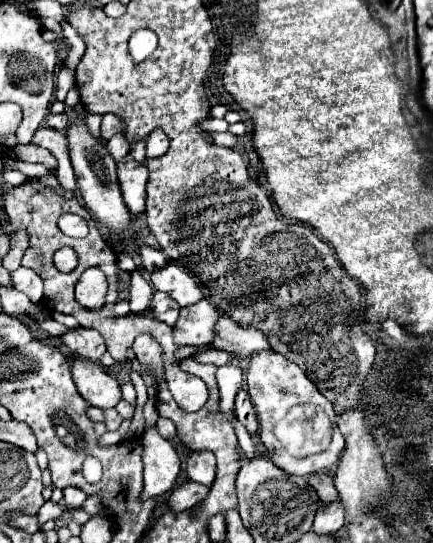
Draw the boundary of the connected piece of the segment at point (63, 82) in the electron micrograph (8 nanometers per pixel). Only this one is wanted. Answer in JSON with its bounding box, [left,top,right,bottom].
[55,68,75,102]

